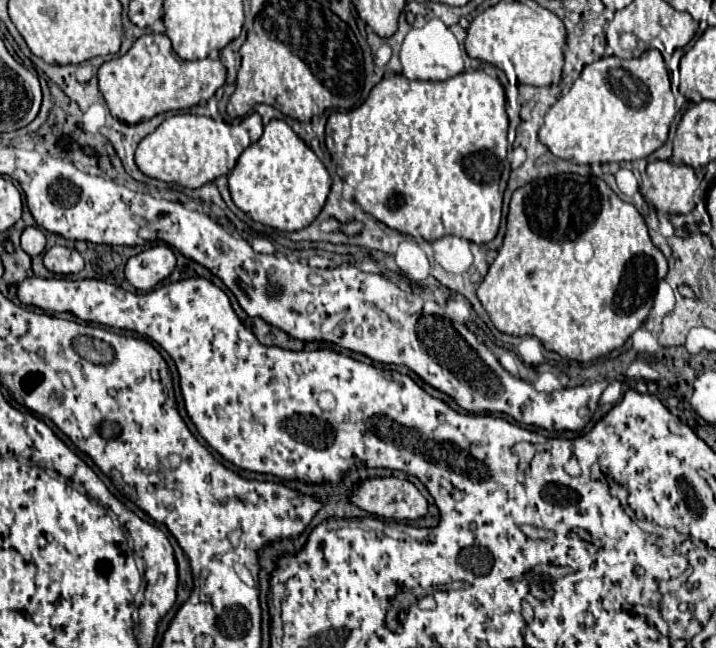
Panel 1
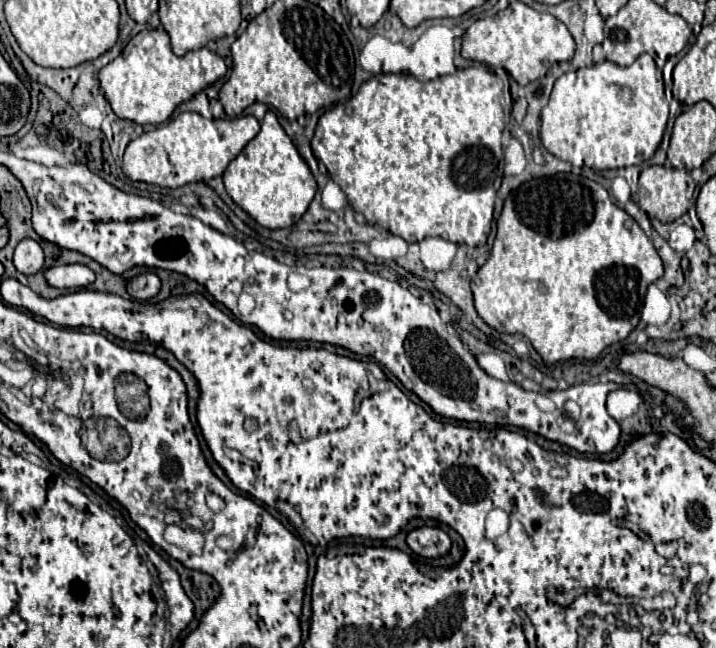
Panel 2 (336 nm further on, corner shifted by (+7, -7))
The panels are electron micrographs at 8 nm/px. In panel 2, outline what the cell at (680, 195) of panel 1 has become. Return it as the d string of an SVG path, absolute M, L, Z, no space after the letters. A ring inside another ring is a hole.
M648 166L640 172L640 188L634 200L648 216L658 218L660 222L674 222L692 207L692 195L695 188L696 184L686 170L668 168L668 166Z

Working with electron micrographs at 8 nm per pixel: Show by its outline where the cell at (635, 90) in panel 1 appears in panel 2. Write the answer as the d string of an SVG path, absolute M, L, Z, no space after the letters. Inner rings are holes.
M642 54L632 66L626 68L620 68L614 62L602 62L568 72L556 80L550 102L542 108L540 118L540 140L544 148L556 158L570 162L572 166L588 166L594 170L638 166L654 156L666 130L668 102L664 98L662 70L648 54Z

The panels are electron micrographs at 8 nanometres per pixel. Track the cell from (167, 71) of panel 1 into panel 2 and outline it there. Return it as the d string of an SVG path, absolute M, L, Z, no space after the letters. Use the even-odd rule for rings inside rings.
M164 28L138 32L126 48L98 72L100 88L110 102L114 114L122 120L136 124L162 124L166 122L176 106L190 100L204 88L212 86L226 74L224 60L208 48L192 50L186 56L176 56L170 50L170 40Z

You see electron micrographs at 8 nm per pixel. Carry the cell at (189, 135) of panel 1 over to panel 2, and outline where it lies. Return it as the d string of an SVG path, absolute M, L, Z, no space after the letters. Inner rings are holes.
M182 112L172 118L168 124L158 126L150 132L144 132L128 144L123 155L123 172L130 180L140 180L148 184L158 184L164 188L180 188L192 182L208 182L214 176L222 176L226 166L242 152L242 148L260 132L258 120L251 115L227 119L202 118L196 112Z

